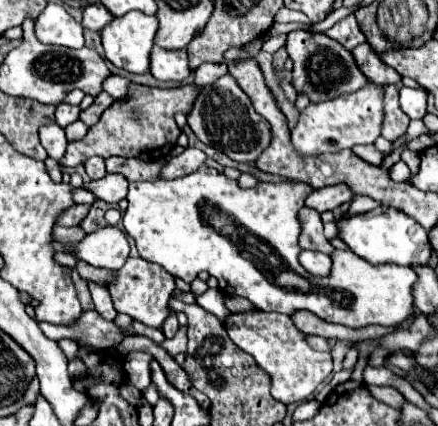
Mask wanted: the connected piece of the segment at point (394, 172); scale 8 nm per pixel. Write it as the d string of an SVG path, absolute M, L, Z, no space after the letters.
M399 161L399 163L393 165L393 169L389 171L389 175L393 177L393 181L407 181L409 175L411 175L411 171L409 171L409 167L403 161Z

